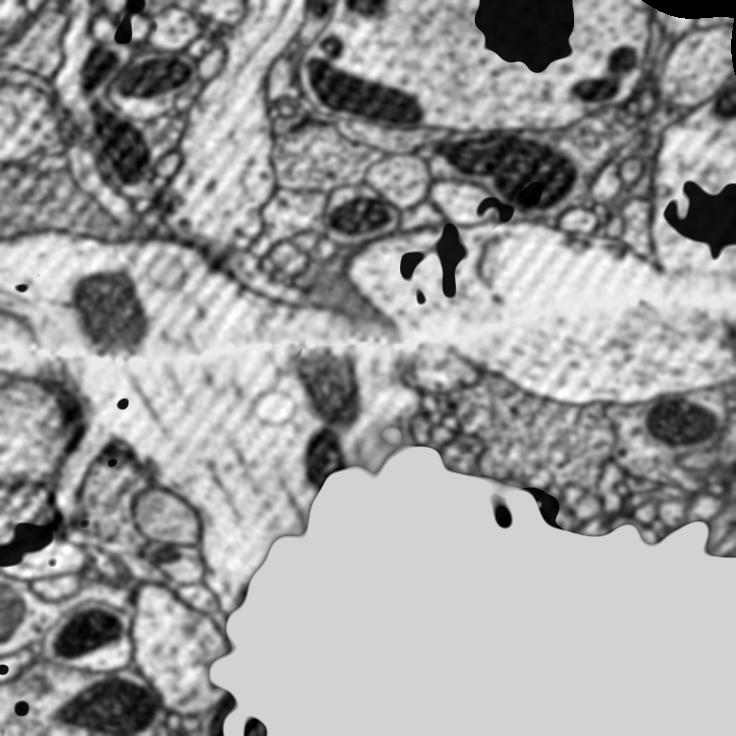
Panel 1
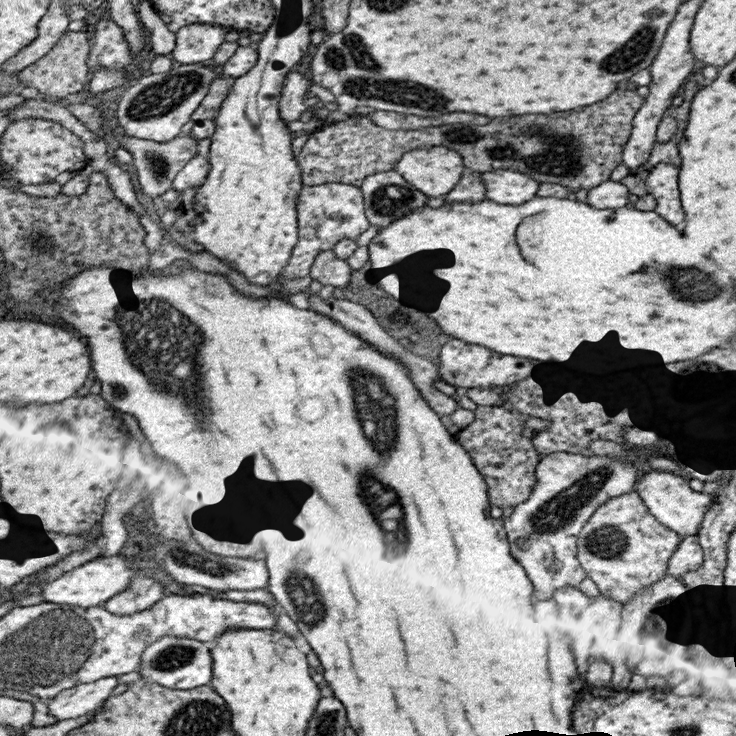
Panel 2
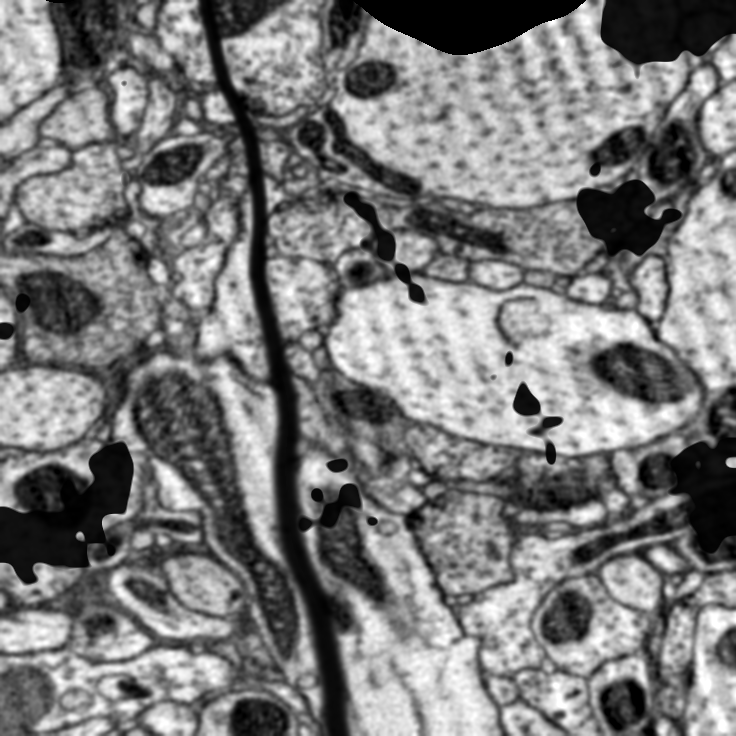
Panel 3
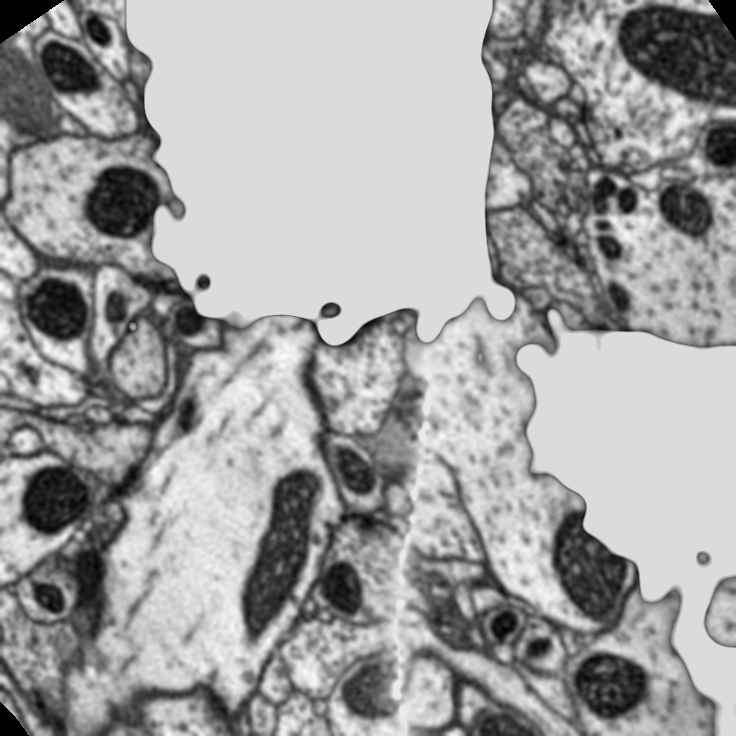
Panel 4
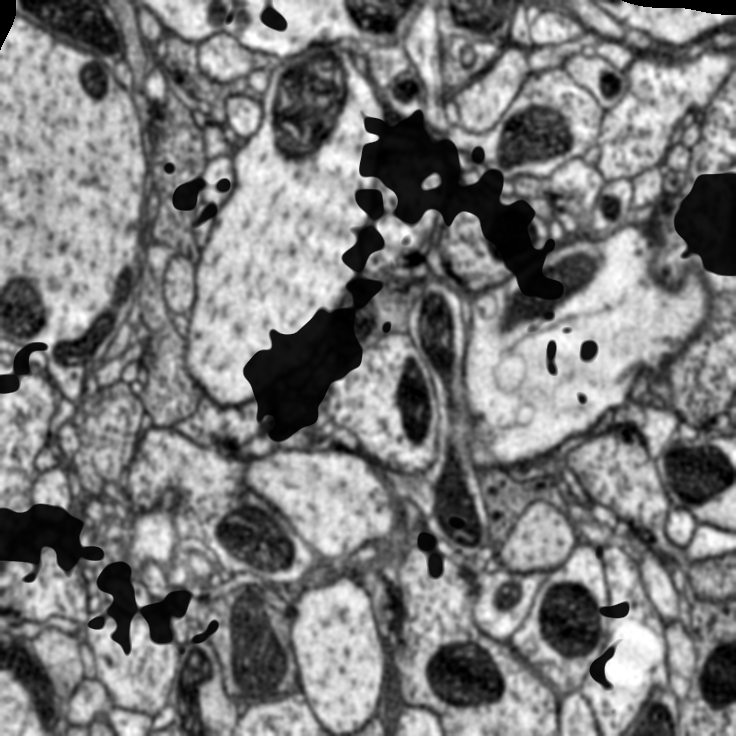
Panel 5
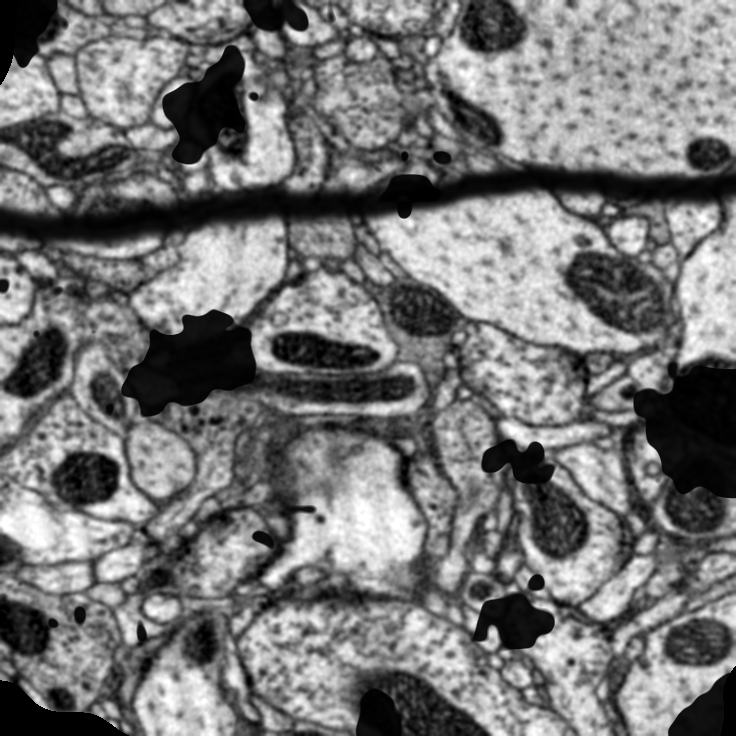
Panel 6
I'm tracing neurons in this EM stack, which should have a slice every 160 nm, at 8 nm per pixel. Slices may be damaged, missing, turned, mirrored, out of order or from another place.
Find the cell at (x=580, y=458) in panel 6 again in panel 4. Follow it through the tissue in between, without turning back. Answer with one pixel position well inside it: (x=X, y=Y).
(x=431, y=708)

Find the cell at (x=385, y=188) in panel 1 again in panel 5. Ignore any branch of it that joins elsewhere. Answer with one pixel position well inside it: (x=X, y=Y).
(x=180, y=296)

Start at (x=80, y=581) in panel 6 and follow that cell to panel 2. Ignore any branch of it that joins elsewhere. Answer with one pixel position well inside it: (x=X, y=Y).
(x=5, y=711)

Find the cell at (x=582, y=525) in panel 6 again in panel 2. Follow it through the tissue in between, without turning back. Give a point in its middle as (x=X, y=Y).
(x=621, y=547)

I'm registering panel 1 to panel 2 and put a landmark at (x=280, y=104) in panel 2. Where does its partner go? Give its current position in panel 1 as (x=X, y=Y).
(x=256, y=102)

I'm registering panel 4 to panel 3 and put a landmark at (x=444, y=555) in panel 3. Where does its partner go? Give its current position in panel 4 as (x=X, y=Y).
(x=347, y=568)

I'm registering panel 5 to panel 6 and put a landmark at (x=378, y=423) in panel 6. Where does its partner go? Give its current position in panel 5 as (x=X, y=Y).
(x=473, y=334)

